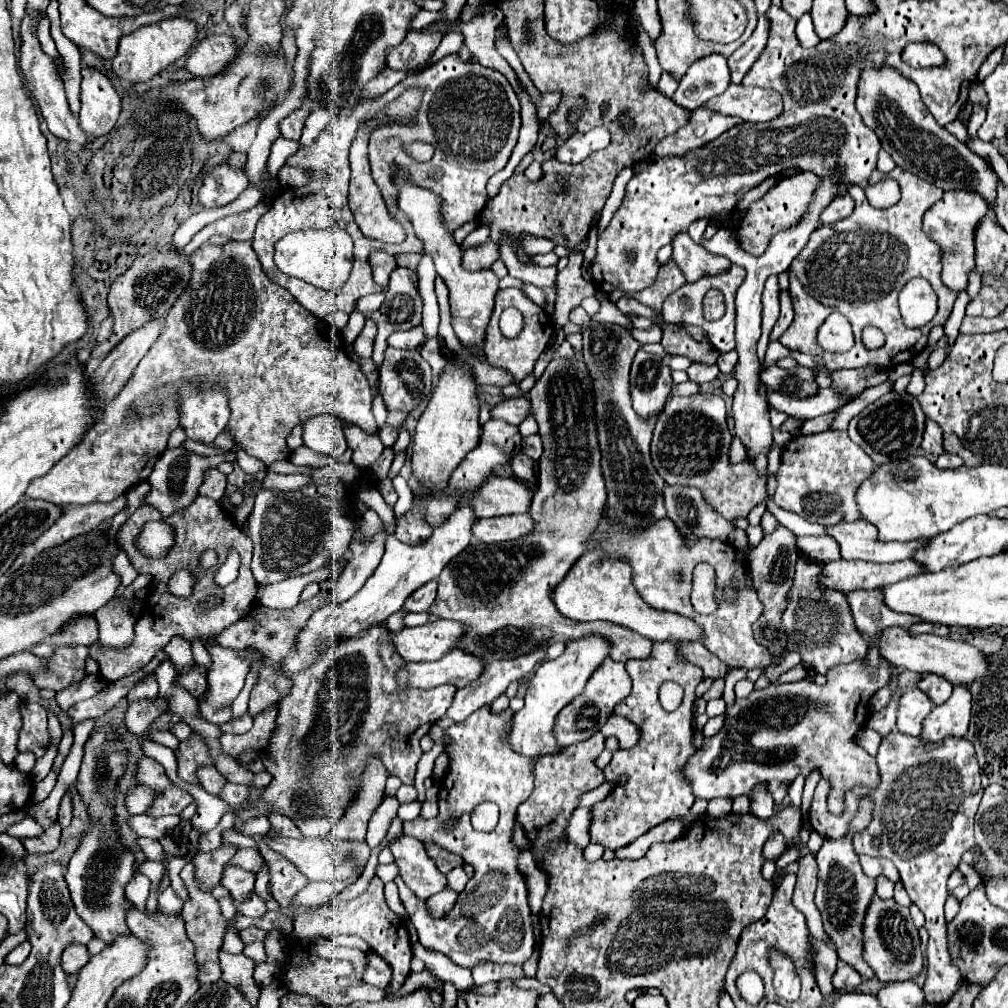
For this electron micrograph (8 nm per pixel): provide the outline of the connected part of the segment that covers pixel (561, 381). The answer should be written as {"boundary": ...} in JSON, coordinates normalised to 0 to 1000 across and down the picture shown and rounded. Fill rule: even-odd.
{"boundary":[[[551,354],[525,388],[525,398],[541,443],[535,455],[535,485],[527,501],[531,529],[515,537],[487,541],[469,535],[436,570],[434,594],[426,608],[459,618],[463,632],[459,632],[455,644],[471,648],[481,656],[515,652],[517,644],[529,644],[533,636],[547,636],[551,632],[564,636],[580,628],[600,630],[608,638],[606,654],[610,656],[640,654],[648,644],[644,634],[604,616],[566,616],[551,604],[547,590],[551,580],[561,574],[570,557],[582,547],[582,535],[592,525],[602,499],[588,406],[588,376],[580,358]]]}

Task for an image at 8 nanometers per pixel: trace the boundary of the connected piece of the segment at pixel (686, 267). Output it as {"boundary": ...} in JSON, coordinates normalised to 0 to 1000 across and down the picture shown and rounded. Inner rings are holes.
{"boundary":[[[682,231],[678,235],[670,235],[668,243],[668,257],[682,279],[691,279],[697,273],[709,273],[713,269],[719,269],[723,265],[721,255],[707,253],[699,249],[695,243],[688,241]]]}

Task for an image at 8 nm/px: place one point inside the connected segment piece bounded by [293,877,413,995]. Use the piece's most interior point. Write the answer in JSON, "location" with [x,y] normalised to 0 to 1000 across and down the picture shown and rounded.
{"location":[366,910]}

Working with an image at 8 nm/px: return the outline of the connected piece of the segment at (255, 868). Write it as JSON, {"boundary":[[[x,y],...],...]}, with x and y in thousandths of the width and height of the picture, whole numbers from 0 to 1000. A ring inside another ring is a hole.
{"boundary":[[[245,842],[241,846],[233,846],[233,850],[225,856],[225,860],[239,860],[255,868],[263,860],[263,852],[255,842]]]}

